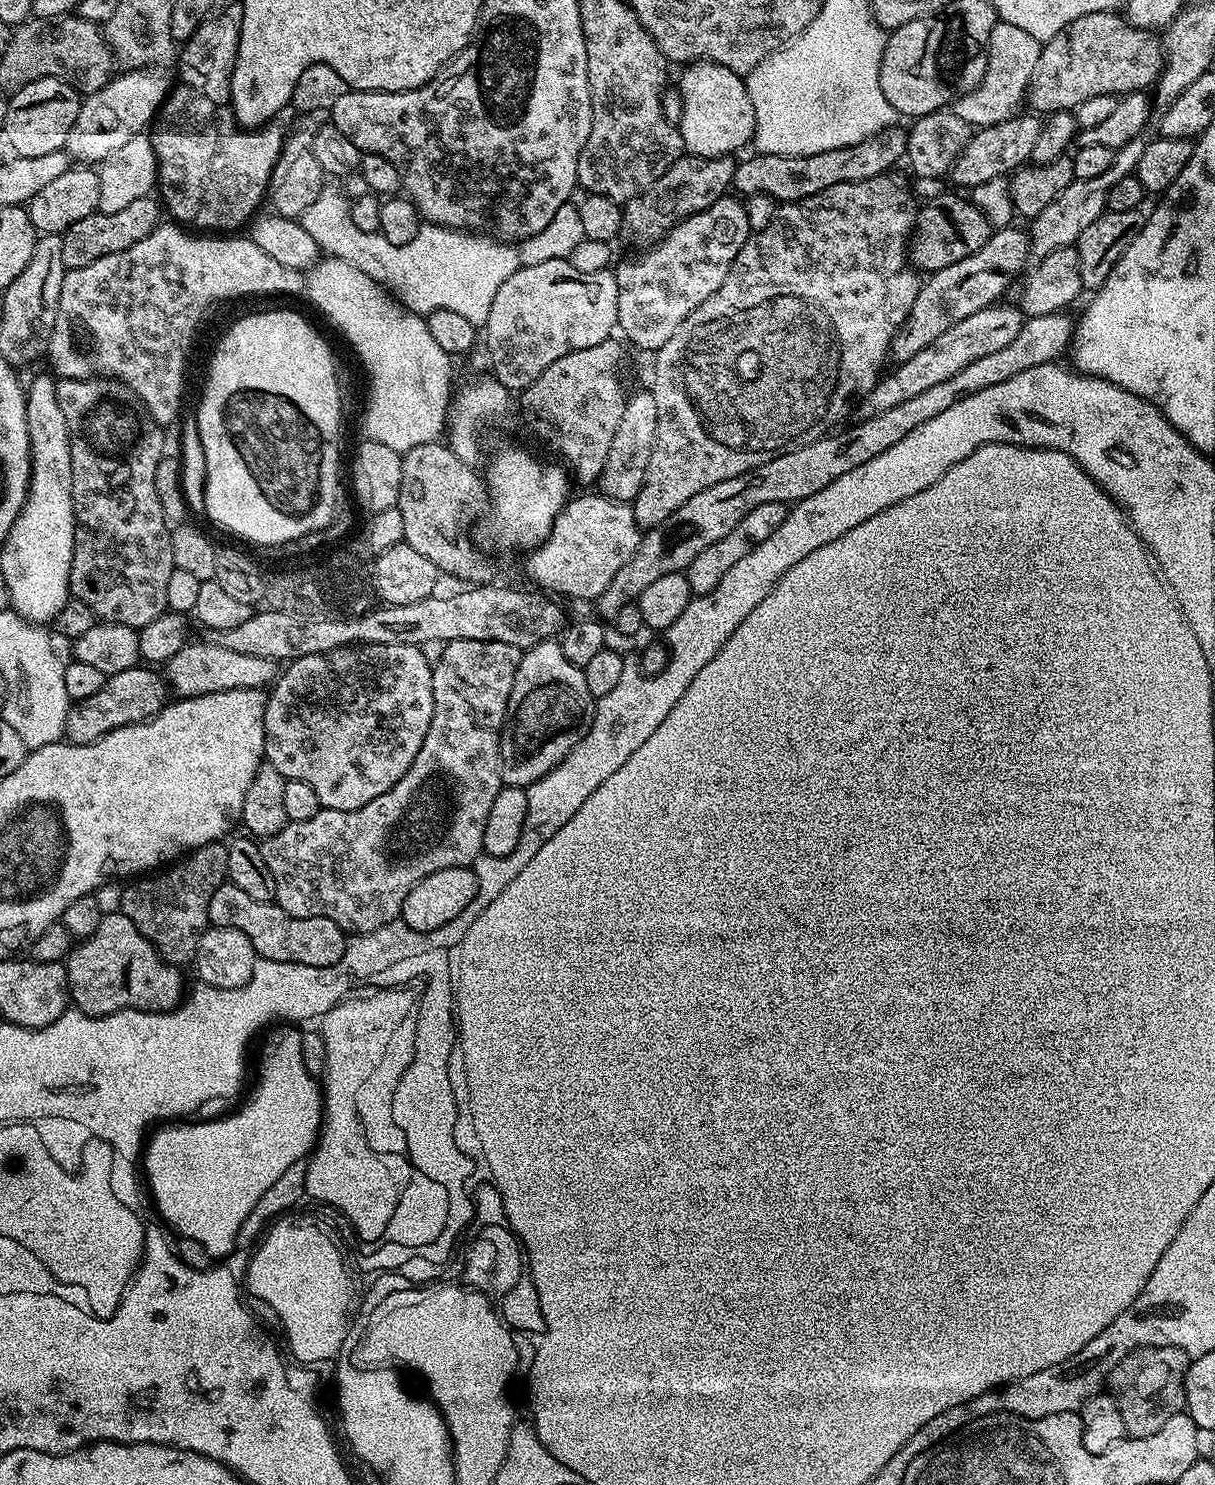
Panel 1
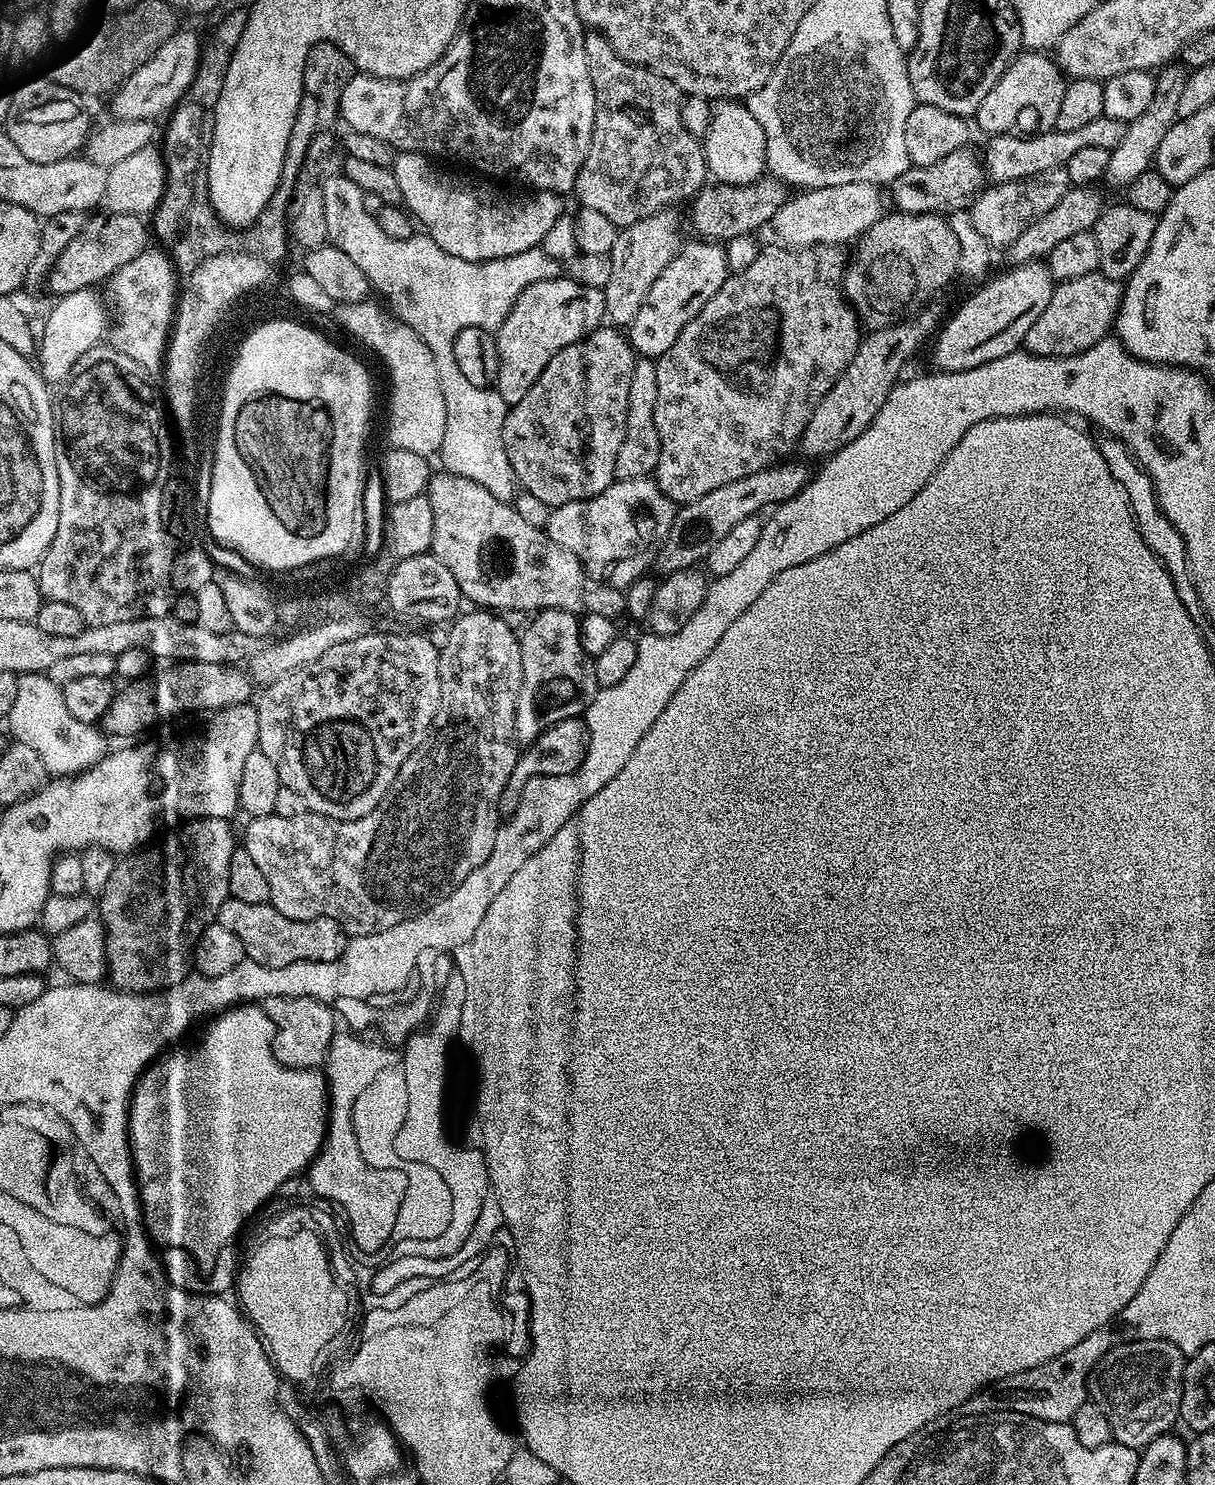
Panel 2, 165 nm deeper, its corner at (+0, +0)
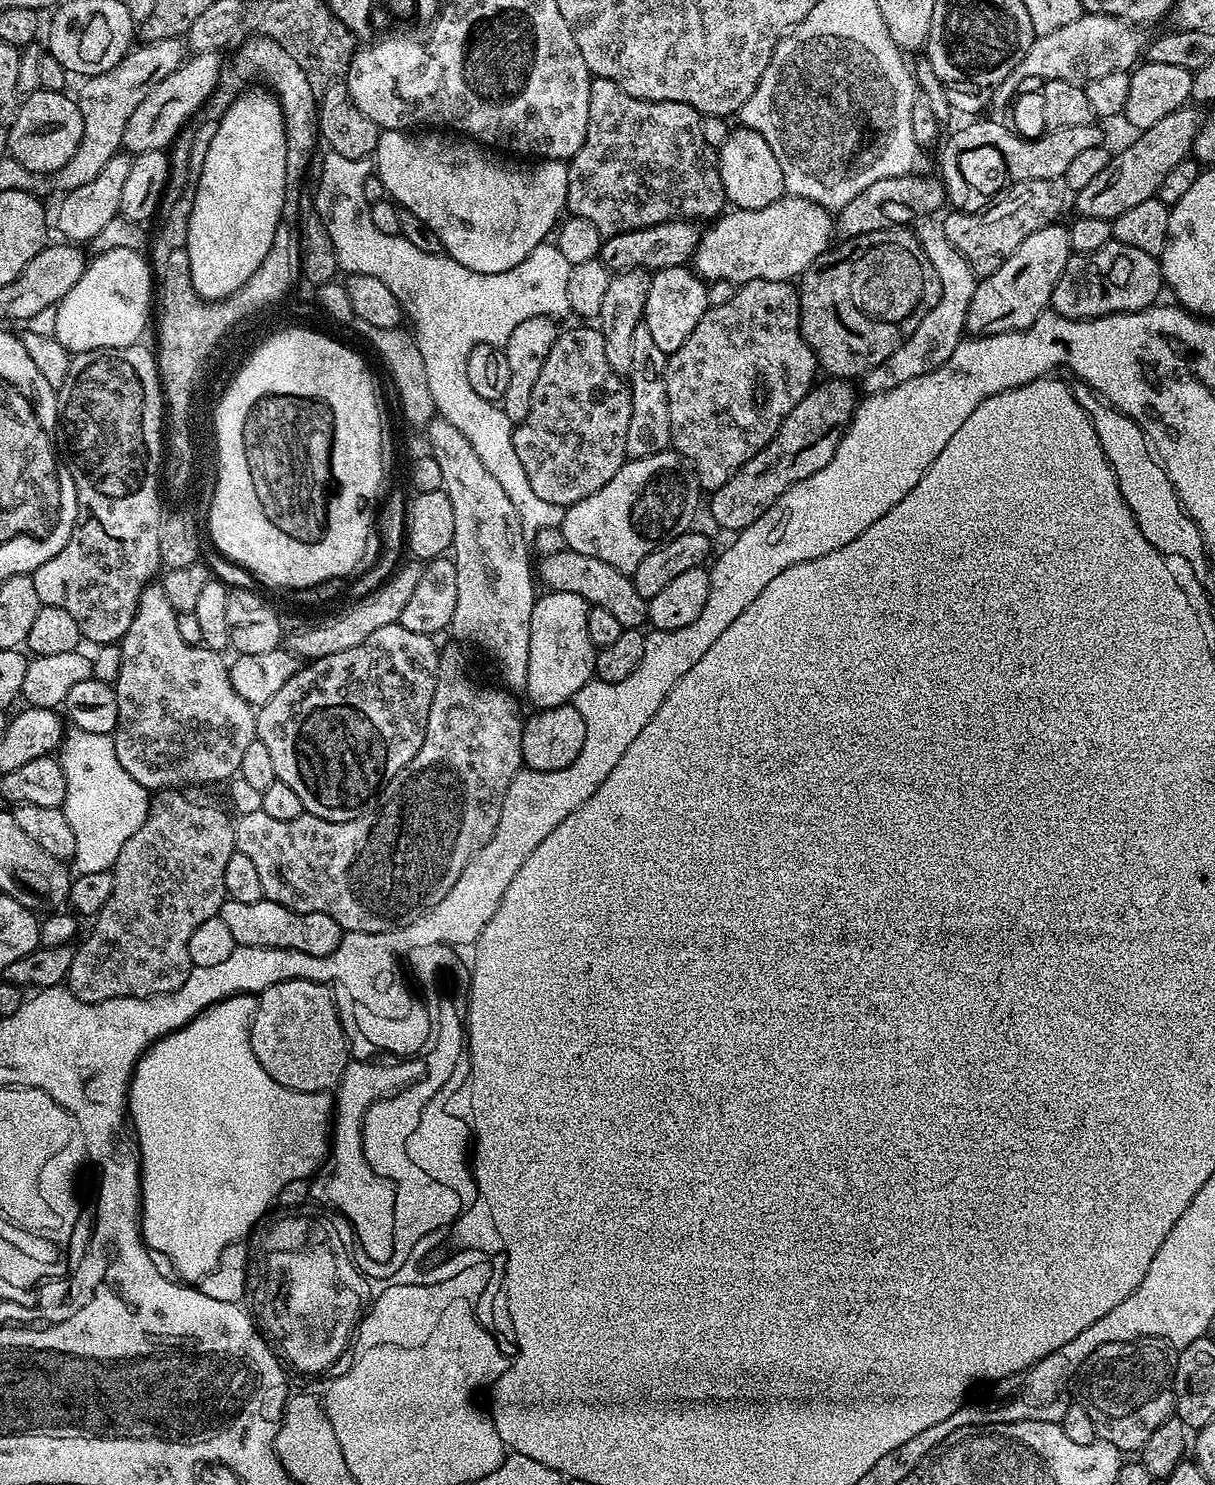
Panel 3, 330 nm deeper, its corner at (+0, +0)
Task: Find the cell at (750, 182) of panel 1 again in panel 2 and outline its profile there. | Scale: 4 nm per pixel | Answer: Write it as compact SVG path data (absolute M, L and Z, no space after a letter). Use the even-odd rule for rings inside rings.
M771 174L758 177L753 184L712 182L701 188L690 201L692 228L697 237L709 242L727 242L739 235L753 235L770 223L789 199L789 185Z

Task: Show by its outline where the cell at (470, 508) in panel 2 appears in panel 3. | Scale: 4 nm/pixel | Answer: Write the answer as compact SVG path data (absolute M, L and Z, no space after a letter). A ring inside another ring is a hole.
M571 550L556 552L553 556L543 557L538 564L538 576L543 587L554 592L578 594L588 605L602 610L610 610L624 629L645 627L648 618L648 601L634 590L634 582L627 572L620 572L610 562L602 562L602 558L590 558L586 554L578 554Z

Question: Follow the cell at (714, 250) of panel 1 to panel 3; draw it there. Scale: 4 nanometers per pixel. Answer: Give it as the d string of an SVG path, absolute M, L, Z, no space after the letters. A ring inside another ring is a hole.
M691 267L667 268L651 273L642 323L654 337L654 343L666 353L673 353L690 338L694 326L702 322L702 314L709 309L707 294L709 285Z

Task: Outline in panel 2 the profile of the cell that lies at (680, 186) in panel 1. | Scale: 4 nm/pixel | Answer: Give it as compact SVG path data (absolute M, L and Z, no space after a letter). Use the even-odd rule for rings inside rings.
M675 207L664 208L661 212L650 214L650 218L642 218L630 226L621 228L617 234L612 251L609 252L610 258L610 282L602 289L604 293L604 310L607 319L616 326L627 326L632 323L634 314L638 314L642 302L646 302L646 294L650 294L650 286L654 286L654 281L670 262L679 254L682 247L680 240L680 216L676 213Z

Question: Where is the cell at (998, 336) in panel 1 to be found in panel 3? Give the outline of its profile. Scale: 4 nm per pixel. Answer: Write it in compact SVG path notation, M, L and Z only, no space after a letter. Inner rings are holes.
M1063 223L1047 224L1042 230L1034 230L994 274L977 283L974 298L970 298L965 329L972 336L993 336L1029 328L1051 305L1054 286L1073 255L1070 234Z

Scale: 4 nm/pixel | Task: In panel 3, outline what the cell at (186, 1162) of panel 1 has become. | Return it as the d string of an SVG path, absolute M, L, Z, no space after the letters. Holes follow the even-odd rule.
M241 994L239 996L228 996L224 1000L220 1000L216 1004L210 1005L205 1012L200 1012L194 1019L192 1019L192 1021L190 1021L190 1023L182 1025L177 1032L171 1032L169 1036L161 1036L160 1039L157 1040L156 1043L140 1057L140 1061L136 1063L136 1067L130 1081L130 1091L128 1094L128 1103L126 1108L130 1113L131 1127L132 1124L136 1127L136 1136L134 1132L134 1140L138 1145L138 1159L140 1161L140 1198L142 1201L140 1230L144 1237L144 1243L148 1245L149 1249L151 1249L157 1257L165 1256L165 1258L172 1263L173 1270L177 1272L175 1275L184 1282L201 1282L204 1280L206 1276L210 1274L211 1271L214 1271L214 1269L219 1265L219 1259L222 1258L222 1250L225 1250L226 1246L230 1246L231 1243L243 1241L245 1237L247 1237L247 1232L250 1231L251 1228L267 1214L268 1207L270 1207L272 1203L275 1205L277 1201L279 1201L282 1186L287 1186L289 1182L294 1182L295 1180L308 1180L309 1177L311 1177L313 1173L321 1167L329 1153L330 1125L333 1123L333 1093L331 1091L299 1092L298 1090L290 1090L286 1086L282 1086L278 1082L274 1082L274 1078L270 1078L270 1074L266 1074L266 1070L262 1070L262 1066L258 1062L258 1058L254 1058L254 1050L250 1046L250 1026L252 1025L252 1019L256 1013L256 1002L257 997L255 995Z

